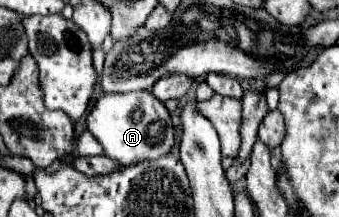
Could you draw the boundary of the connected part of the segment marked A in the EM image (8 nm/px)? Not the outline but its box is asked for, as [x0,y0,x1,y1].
[87,91,175,167]

